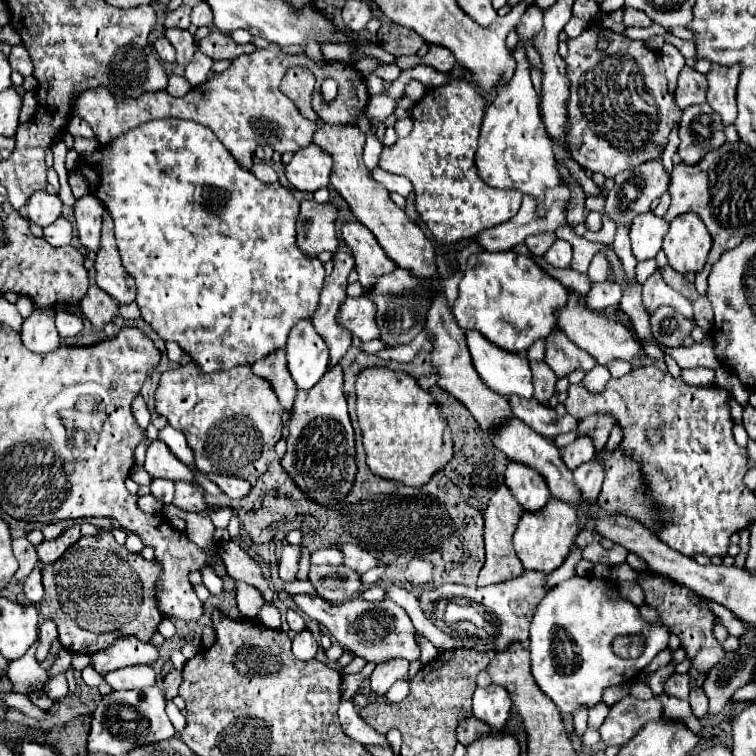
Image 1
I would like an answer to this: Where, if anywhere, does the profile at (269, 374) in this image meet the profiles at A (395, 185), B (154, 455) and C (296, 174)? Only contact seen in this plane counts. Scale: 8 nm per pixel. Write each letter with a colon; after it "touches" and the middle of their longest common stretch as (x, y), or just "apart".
A: apart
B: apart
C: apart

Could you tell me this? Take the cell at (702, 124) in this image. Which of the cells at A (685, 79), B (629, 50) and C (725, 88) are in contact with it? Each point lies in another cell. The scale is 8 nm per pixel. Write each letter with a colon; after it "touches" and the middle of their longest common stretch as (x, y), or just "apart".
A: touches (694, 105)
B: touches (680, 119)
C: touches (715, 113)

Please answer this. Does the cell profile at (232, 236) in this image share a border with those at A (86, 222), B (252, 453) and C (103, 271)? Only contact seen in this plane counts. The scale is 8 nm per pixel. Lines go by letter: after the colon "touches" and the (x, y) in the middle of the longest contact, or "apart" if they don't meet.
A: touches (98, 200)
B: touches (218, 370)
C: touches (120, 255)

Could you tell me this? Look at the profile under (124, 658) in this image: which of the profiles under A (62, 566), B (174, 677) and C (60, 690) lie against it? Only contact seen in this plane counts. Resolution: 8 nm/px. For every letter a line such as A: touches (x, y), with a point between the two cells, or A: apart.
A: touches (120, 637)
B: apart
C: apart

